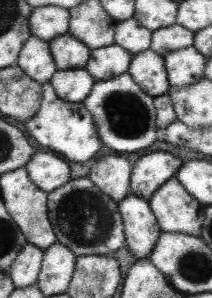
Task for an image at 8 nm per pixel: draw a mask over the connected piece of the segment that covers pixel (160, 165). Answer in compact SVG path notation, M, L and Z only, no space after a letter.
M160 150L149 152L140 159L134 157L132 163L129 178L130 194L135 194L146 201L183 165L182 160Z

